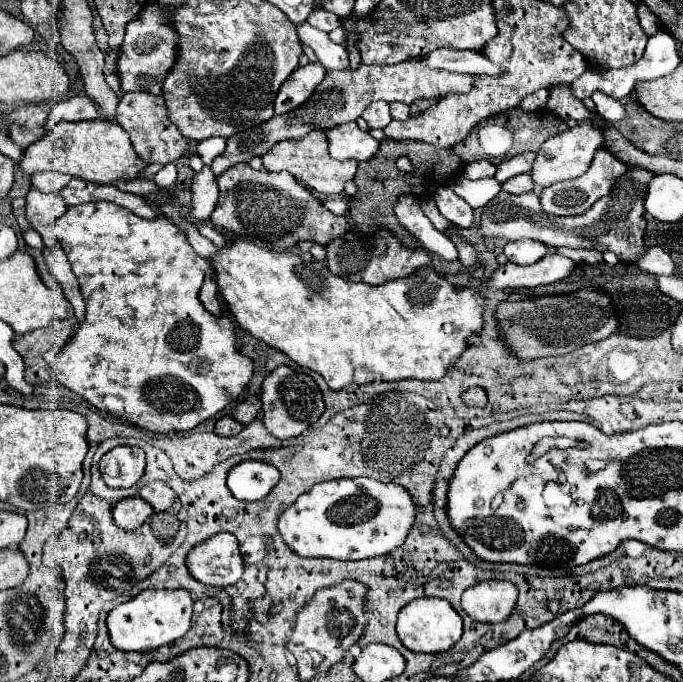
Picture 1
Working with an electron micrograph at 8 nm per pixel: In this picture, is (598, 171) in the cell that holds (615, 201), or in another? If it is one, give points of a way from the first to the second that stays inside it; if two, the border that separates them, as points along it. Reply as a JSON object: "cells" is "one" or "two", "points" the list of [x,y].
{"cells":"two","points":[[561,216],[577,216],[586,213],[601,197],[609,195],[616,180],[619,177],[625,176],[625,173],[628,173],[631,167]]}

